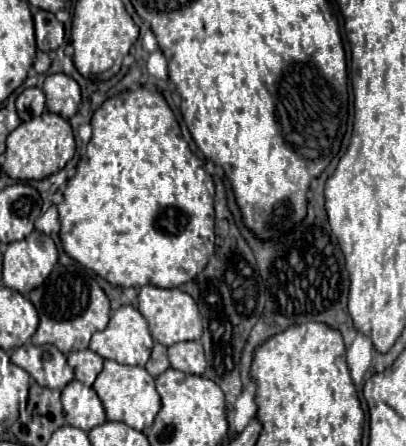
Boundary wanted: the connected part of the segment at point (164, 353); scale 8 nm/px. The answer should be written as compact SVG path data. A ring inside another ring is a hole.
M154 343L154 349L152 349L152 357L148 359L146 363L146 369L150 371L150 375L158 377L162 371L166 371L170 367L168 363L168 347L164 347L162 343Z

